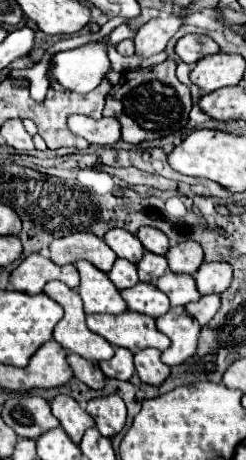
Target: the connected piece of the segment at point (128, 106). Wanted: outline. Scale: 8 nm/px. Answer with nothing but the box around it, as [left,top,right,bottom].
[104,59,192,143]

